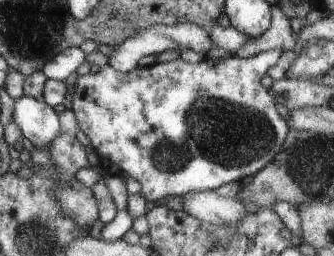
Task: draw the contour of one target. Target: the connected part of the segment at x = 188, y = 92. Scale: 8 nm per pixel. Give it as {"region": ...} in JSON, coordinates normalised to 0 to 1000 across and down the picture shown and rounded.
{"region":[[[823,188],[814,195],[784,199],[749,227],[683,223],[683,230],[659,230],[635,238],[623,223],[605,227],[593,246],[572,246],[545,234],[542,227],[515,234],[503,246],[461,250],[455,258],[410,258],[389,281],[359,285],[335,258],[305,262],[299,277],[278,273],[269,285],[240,301],[222,328],[222,355],[210,379],[207,414],[222,438],[231,465],[237,504],[246,508],[269,547],[272,574],[296,613],[296,656],[305,660],[314,691],[347,684],[368,707],[398,695],[422,723],[416,750],[437,785],[455,785],[464,797],[479,797],[494,773],[509,762],[557,762],[575,746],[641,742],[689,707],[722,711],[737,684],[757,688],[781,668],[793,645],[820,629],[820,613],[850,574],[850,543],[865,527],[862,480],[850,457],[832,449],[826,410],[814,371],[784,340],[778,309],[784,293],[799,285],[814,262],[841,246],[838,223],[853,191]]]}

